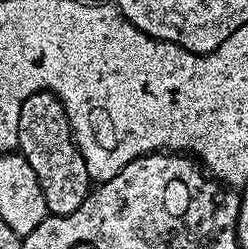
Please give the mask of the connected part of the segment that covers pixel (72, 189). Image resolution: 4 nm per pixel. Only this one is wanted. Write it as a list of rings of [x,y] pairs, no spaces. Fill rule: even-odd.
[[[41,91],[24,100],[18,115],[16,149],[26,159],[26,163],[30,163],[34,179],[38,179],[38,187],[42,187],[42,199],[46,199],[46,207],[51,216],[65,217],[82,207],[90,192],[90,165],[72,138],[72,128],[68,124],[64,105],[55,94]]]

